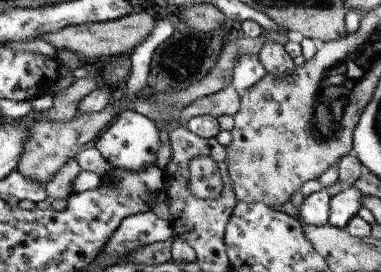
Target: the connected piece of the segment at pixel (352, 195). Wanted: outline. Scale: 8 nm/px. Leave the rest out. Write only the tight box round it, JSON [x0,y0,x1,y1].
[328,186,363,229]

